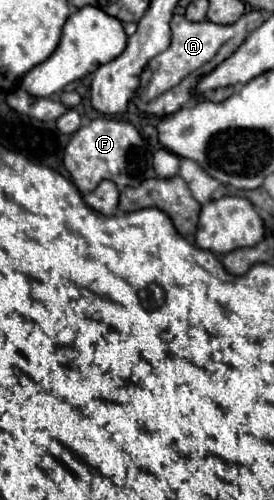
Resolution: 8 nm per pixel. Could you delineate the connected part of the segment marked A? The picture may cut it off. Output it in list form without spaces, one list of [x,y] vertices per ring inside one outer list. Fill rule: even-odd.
[[[172,16],[170,28],[172,28],[170,46],[146,64],[140,76],[140,90],[134,98],[134,104],[138,106],[138,110],[152,114],[152,116],[170,116],[178,108],[186,106],[190,102],[190,92],[182,88],[190,86],[192,90],[196,86],[198,76],[204,74],[206,64],[216,56],[220,46],[226,44],[230,38],[234,38],[234,26],[220,26],[210,20],[190,22],[184,16]]]

